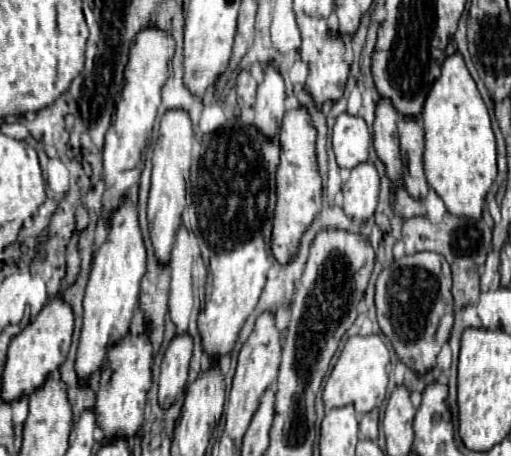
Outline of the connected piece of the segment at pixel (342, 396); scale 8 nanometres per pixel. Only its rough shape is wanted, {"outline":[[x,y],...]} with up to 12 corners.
{"outline":[[349,337],[323,389],[327,409],[359,415],[387,395],[381,337]]}

